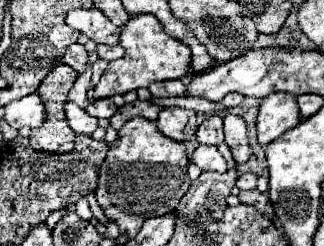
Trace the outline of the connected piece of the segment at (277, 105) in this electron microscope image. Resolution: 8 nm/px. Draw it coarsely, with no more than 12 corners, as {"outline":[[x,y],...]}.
{"outline":[[294,95],[262,99],[258,143],[266,147],[300,123]]}

